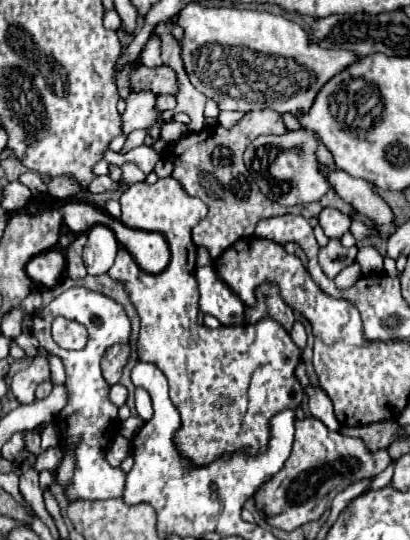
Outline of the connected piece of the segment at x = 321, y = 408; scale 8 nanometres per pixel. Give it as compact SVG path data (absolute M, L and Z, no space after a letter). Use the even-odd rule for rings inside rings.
M305 364L297 366L297 378L299 378L303 390L307 392L311 416L321 416L321 422L325 426L329 426L329 420L337 420L335 414L333 414L333 404L331 404L329 396L319 386L311 386L311 382L309 382L309 378L305 374Z

